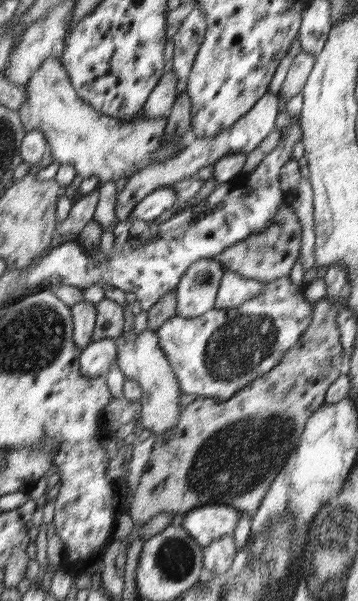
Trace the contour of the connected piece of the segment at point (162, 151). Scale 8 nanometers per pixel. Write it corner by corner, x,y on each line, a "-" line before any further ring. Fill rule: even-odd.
48,56
25,83
26,99
17,109
20,124
26,132
40,130
48,142
53,161
71,163
83,179
97,175
101,184
130,177
144,166
165,162
190,145
195,137
187,132
181,143
163,137
168,116
144,118
142,113
128,122
103,115
89,103
82,101
73,87
60,59

